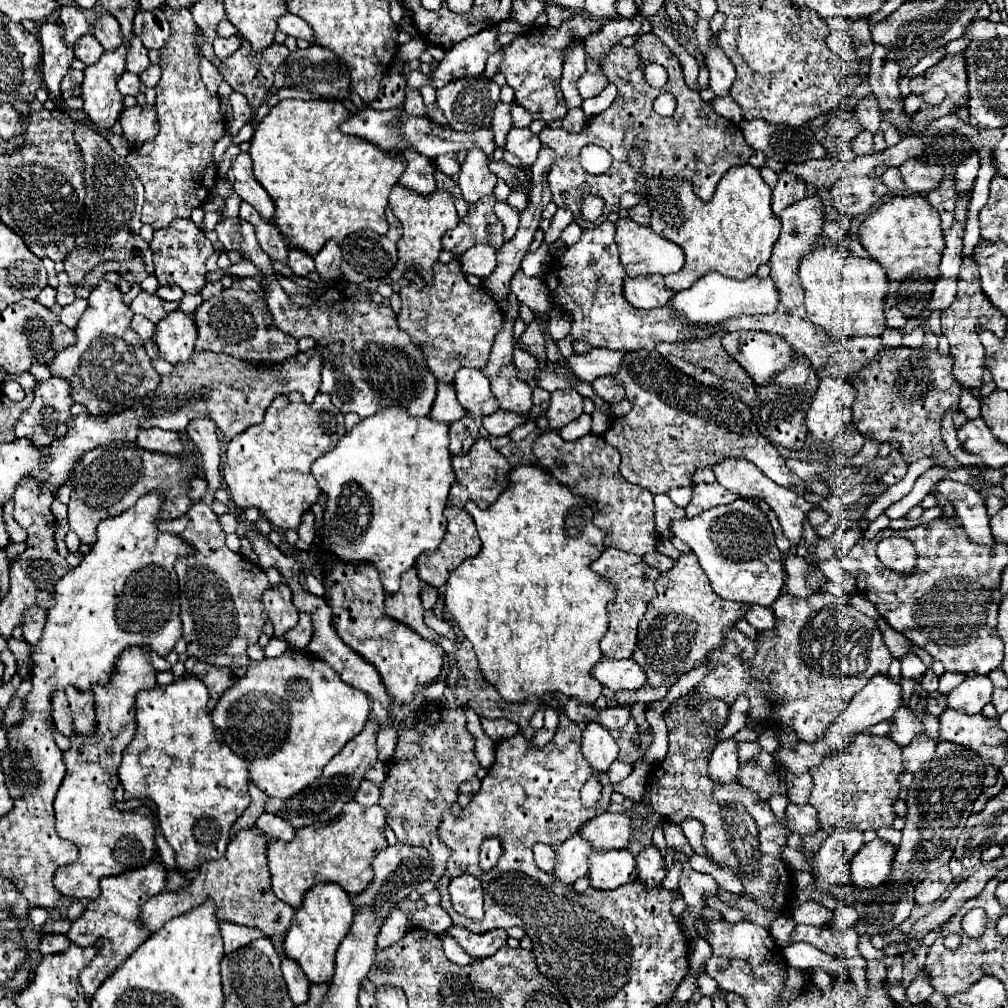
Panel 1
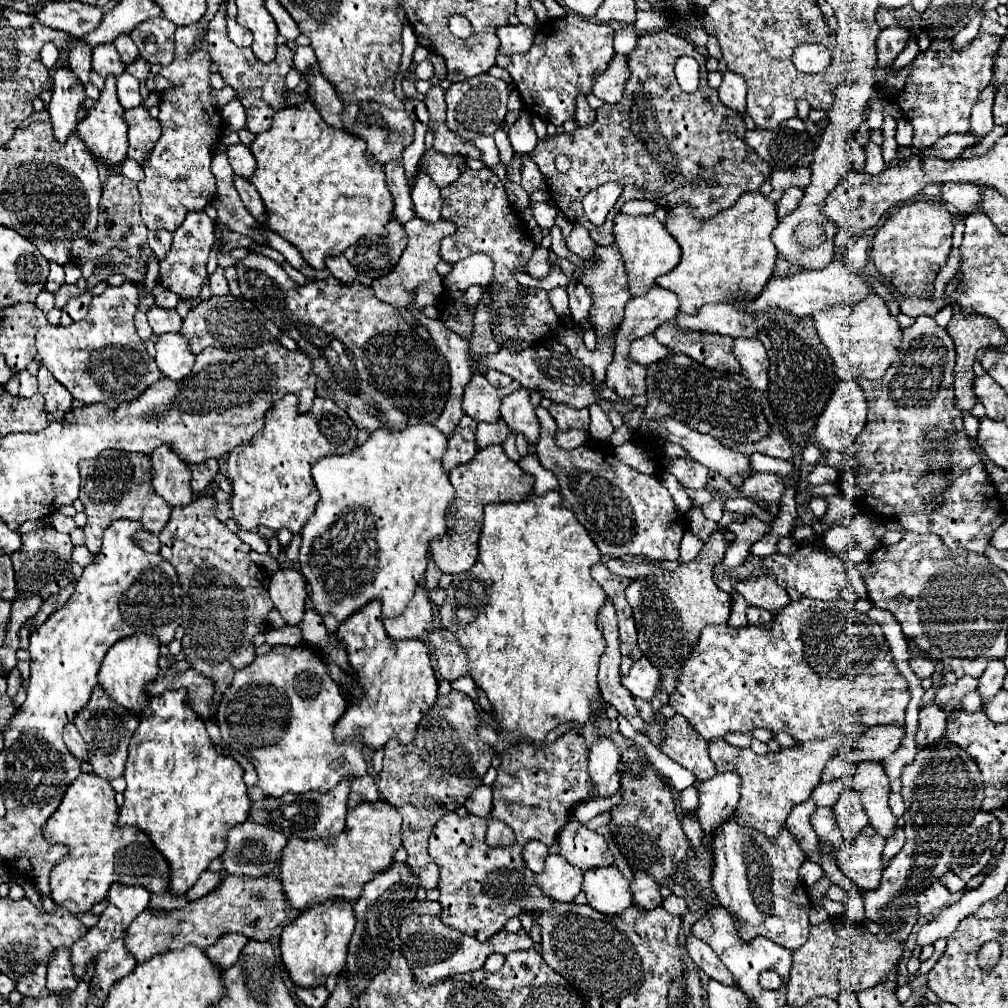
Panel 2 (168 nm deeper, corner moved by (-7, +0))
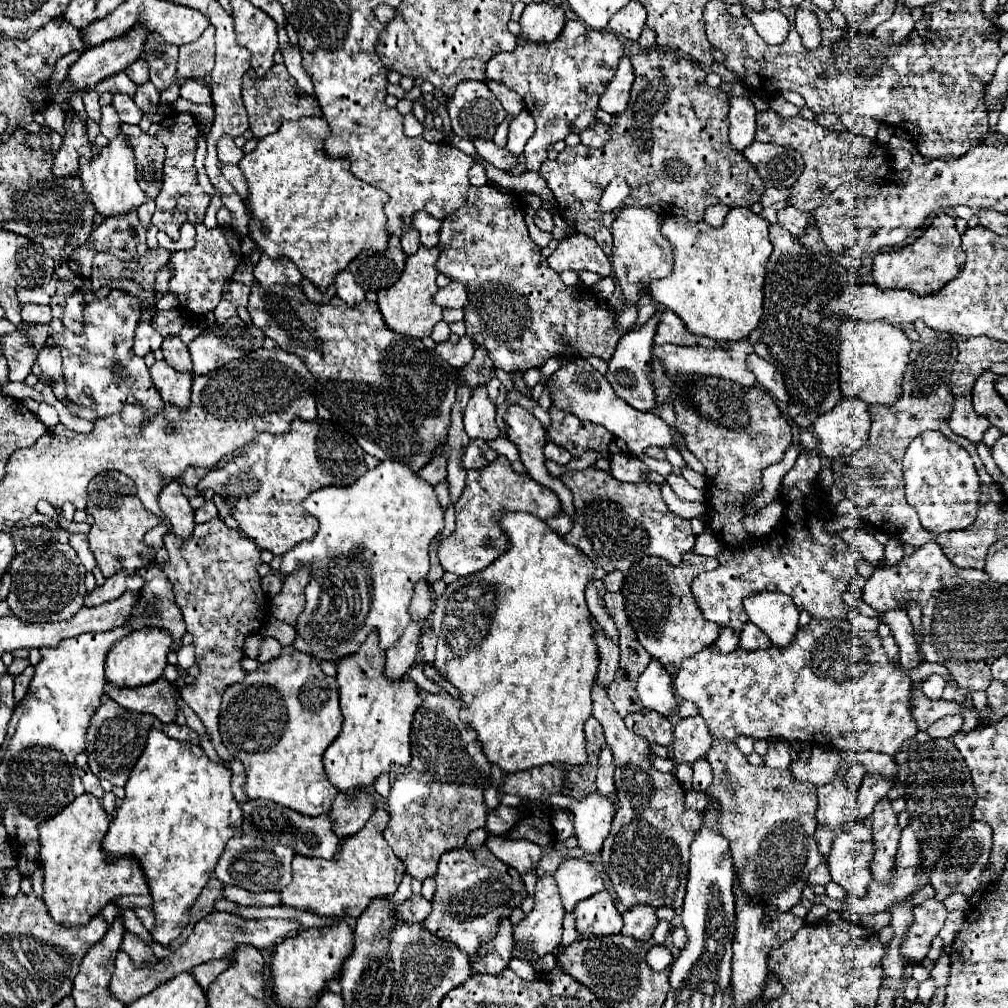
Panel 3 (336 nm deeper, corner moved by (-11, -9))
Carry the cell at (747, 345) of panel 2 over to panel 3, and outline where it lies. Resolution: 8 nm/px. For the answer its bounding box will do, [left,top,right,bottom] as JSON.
[746,353,788,403]

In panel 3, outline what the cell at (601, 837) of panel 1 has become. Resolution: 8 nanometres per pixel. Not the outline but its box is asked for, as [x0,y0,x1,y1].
[554,855,604,911]

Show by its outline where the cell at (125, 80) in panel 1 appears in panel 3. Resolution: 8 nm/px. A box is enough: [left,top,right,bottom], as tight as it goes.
[114,93,142,125]

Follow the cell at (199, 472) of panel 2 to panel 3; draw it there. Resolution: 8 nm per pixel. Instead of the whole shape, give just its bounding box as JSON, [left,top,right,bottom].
[182,467,208,489]

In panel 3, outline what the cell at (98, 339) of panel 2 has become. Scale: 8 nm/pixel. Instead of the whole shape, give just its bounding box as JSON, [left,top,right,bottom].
[52,289,162,415]

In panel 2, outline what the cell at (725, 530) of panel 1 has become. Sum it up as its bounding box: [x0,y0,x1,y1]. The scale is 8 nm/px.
[734,574,790,614]

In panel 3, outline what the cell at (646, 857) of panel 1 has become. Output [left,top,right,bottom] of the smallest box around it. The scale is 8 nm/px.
[622,903,658,941]

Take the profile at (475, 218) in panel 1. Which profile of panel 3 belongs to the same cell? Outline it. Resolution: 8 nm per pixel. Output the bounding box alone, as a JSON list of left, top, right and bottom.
[436,183,620,373]

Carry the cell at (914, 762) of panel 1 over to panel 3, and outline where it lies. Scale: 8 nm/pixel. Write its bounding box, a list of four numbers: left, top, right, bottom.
[926,719,962,737]

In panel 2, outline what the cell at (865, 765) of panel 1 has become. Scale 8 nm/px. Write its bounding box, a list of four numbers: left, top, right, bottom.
[854,762,896,838]

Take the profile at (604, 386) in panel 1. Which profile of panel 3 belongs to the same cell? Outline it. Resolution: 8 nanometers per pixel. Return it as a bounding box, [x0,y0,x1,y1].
[606,311,664,411]

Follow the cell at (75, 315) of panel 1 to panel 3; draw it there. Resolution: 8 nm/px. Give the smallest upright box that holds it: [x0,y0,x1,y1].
[62,293,84,335]

